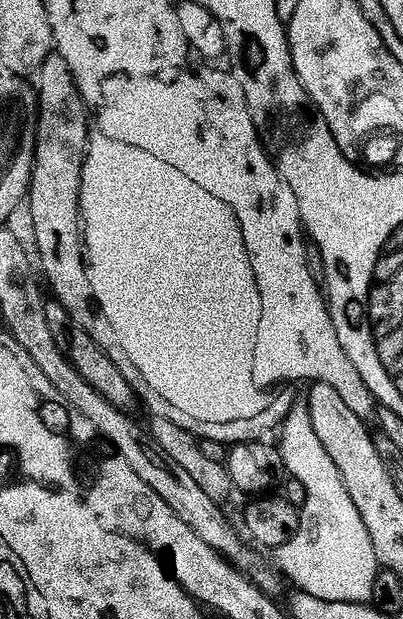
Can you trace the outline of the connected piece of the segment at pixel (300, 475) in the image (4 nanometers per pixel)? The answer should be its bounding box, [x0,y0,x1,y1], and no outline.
[274,402,378,603]

